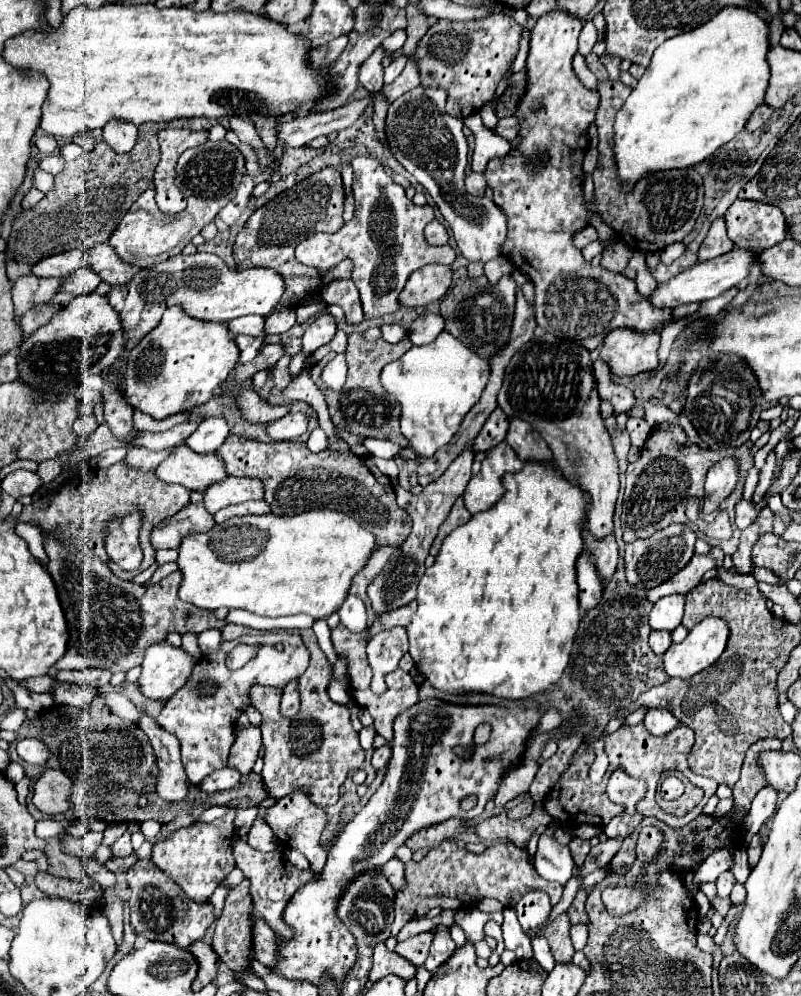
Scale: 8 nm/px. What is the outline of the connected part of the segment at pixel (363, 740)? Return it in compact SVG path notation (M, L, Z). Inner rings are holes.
M374 726L362 728L359 732L360 745L364 750L369 750L373 748L373 741L377 735Z

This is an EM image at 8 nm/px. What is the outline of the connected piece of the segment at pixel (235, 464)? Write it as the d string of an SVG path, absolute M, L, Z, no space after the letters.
M230 435L218 449L230 475L256 477L264 483L264 499L276 515L294 515L310 509L338 509L358 519L358 523L376 535L376 547L400 545L410 533L410 515L396 505L390 477L380 473L370 457L342 455L330 449L312 453L306 443L258 443Z

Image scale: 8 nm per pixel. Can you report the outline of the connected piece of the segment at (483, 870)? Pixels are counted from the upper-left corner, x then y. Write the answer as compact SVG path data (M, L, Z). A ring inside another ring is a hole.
M454 841L440 843L438 847L432 847L422 861L406 863L406 881L406 887L402 891L396 891L396 919L392 927L394 937L410 919L424 917L424 913L432 907L462 909L470 907L474 899L482 897L494 897L504 903L504 907L516 907L518 899L522 899L526 891L546 891L550 903L556 905L564 889L560 883L542 879L528 863L526 851L518 849L514 843L494 843L478 855L460 849Z

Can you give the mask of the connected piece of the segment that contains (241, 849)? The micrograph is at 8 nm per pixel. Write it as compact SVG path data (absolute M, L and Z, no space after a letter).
M236 839L232 843L234 849L234 859L236 859L236 867L242 869L242 873L250 879L252 887L252 899L254 899L254 913L264 917L264 921L274 929L274 933L280 939L290 939L290 935L294 935L294 931L290 931L290 927L286 927L282 923L282 911L286 909L286 903L290 903L290 899L294 897L294 891L298 891L298 887L304 887L304 883L310 883L310 879L314 879L314 873L310 869L300 871L296 869L284 853L280 851L272 851L272 853L260 853L256 849L252 849L248 843L244 843L242 839Z

